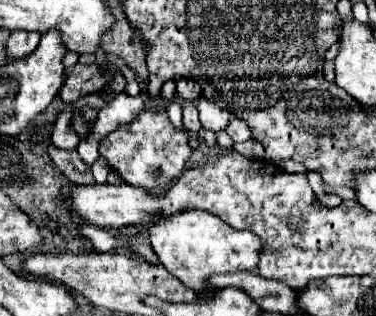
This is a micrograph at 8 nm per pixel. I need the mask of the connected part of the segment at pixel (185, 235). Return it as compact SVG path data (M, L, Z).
M185 211L173 217L163 217L151 225L151 247L165 269L175 275L183 285L195 289L203 297L213 295L213 287L207 287L207 277L211 273L233 273L233 271L255 271L261 259L263 243L251 231L237 231L225 225L219 217L211 213Z

